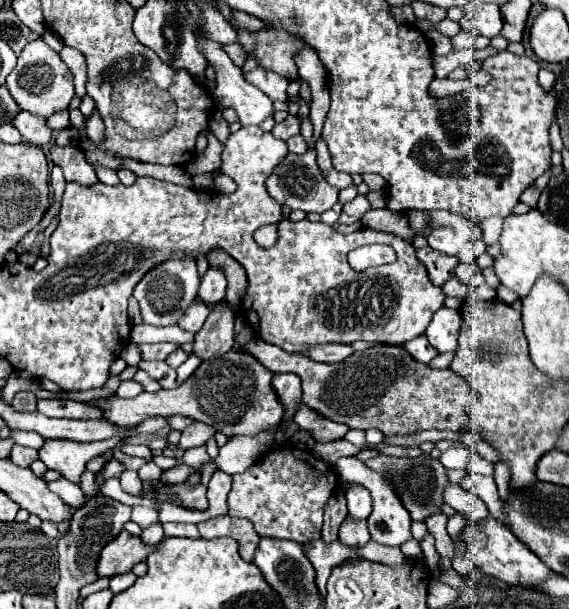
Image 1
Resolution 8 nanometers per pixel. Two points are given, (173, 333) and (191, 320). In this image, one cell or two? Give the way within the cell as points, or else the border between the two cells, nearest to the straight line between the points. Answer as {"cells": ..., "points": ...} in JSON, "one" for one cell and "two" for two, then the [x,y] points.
{"cells":"two","points":[[177,325],[180,326],[182,329],[185,329],[186,331],[191,331],[195,334]]}

